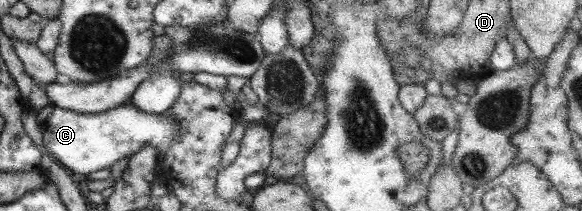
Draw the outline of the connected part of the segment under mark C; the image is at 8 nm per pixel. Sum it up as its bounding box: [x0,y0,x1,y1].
[36,97,179,175]

